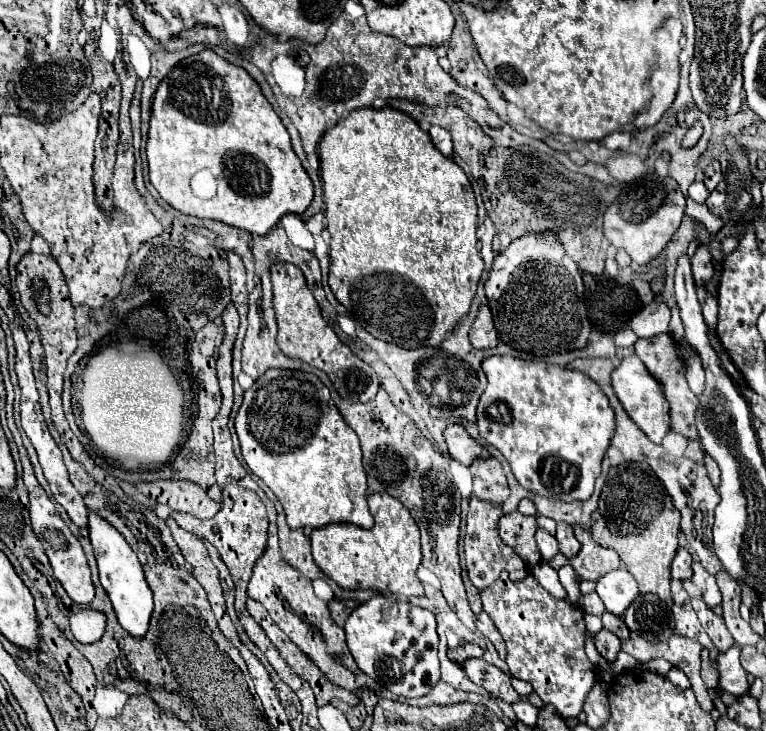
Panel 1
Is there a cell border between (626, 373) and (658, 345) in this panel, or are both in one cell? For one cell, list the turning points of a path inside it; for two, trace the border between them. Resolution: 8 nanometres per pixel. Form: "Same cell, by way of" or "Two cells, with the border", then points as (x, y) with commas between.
Two cells, with the border (635, 354), (641, 358), (647, 370), (663, 385), (665, 398), (667, 398), (670, 406), (671, 430)

